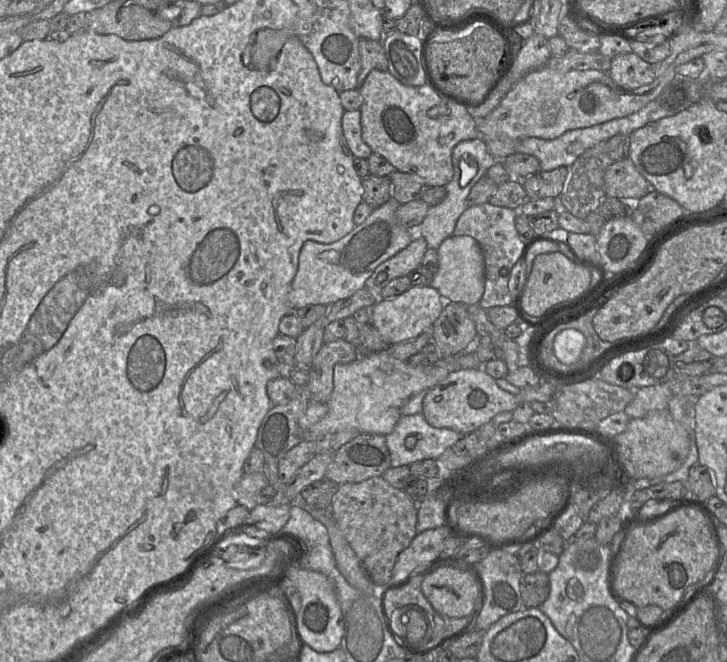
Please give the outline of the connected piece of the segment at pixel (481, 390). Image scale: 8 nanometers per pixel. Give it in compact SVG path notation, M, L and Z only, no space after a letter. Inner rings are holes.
M460 369L427 391L421 413L432 427L448 428L465 435L501 412L513 413L517 406L514 395L501 389L483 369Z

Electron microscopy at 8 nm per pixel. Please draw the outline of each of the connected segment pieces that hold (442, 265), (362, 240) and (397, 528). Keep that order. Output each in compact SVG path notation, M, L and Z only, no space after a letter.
M468 235L446 238L437 249L439 265L430 284L446 302L464 305L478 305L484 293L485 270L482 249L473 237Z
M394 198L378 208L360 225L331 244L306 241L299 253L297 273L288 294L290 305L297 310L322 304L330 306L346 299L366 285L375 269L406 248L414 240L413 229L401 226L396 211L401 204Z
M377 476L358 483L339 485L333 498L331 515L373 583L378 587L389 587L398 555L417 535L418 504L405 490L396 489L383 476Z

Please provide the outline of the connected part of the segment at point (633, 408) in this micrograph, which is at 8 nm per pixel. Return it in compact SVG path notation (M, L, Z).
M666 384L641 387L635 390L635 396L624 412L630 418L643 418L653 411L668 409L672 396L673 393Z

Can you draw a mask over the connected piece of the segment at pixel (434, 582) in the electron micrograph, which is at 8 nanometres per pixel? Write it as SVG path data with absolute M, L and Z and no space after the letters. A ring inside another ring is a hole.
M449 566L424 575L421 588L433 608L451 618L468 617L478 606L478 588L473 576Z

